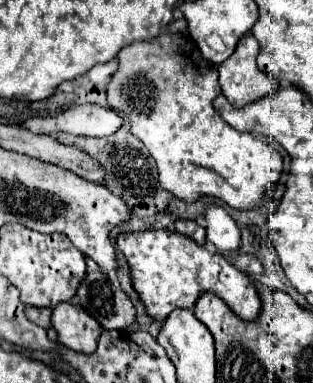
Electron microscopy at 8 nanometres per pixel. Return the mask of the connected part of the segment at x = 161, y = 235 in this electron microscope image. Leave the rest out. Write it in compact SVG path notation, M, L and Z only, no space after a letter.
M155 228L127 232L117 236L117 248L129 264L133 288L137 290L147 314L157 322L163 322L175 308L193 308L197 296L205 290L223 298L243 320L255 320L261 312L261 298L249 276L227 262L223 254L211 252L207 246L191 242L187 236Z

